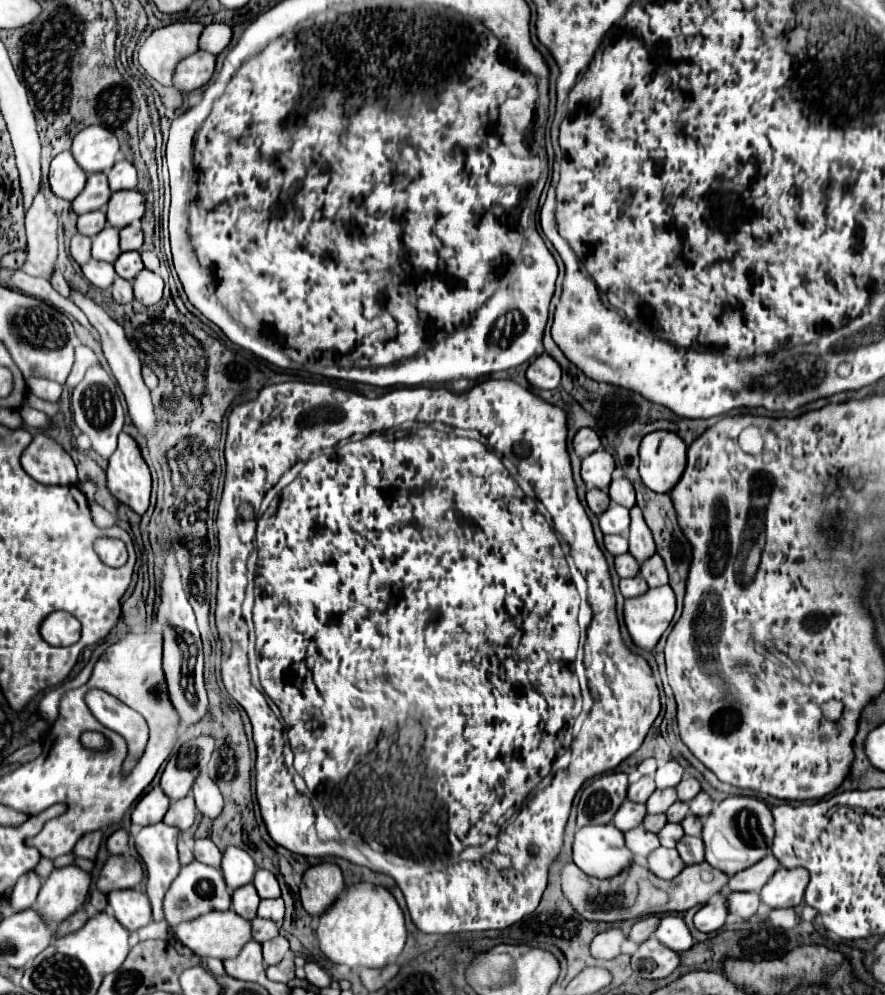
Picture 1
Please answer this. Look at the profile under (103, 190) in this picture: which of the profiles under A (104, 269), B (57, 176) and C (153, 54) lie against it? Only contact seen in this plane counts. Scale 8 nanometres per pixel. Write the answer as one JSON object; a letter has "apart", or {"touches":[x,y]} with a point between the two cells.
{"A":"apart","B":{"touches":[82,189]},"C":"apart"}

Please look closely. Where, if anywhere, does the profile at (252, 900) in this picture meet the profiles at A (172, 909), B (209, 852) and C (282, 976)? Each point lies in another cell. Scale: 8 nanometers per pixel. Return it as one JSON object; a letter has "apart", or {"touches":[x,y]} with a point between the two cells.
{"A":{"touches":[231,899]},"B":"apart","C":"apart"}

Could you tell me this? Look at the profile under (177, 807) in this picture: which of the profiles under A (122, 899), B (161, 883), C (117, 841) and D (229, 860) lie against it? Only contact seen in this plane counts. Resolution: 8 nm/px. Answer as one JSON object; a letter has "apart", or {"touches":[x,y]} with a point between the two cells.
{"A":"apart","B":{"touches":[172,826]},"C":"apart","D":"apart"}

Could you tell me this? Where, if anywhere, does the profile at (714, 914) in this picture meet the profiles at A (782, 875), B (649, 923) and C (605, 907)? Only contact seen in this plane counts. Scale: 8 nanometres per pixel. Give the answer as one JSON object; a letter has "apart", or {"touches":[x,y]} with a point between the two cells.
{"A":"apart","B":"apart","C":{"touches":[707,900]}}

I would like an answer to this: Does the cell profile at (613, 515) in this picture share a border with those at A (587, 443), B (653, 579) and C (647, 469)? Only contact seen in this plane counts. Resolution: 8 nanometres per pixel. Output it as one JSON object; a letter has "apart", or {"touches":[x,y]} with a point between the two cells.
{"A":"apart","B":"apart","C":"apart"}

